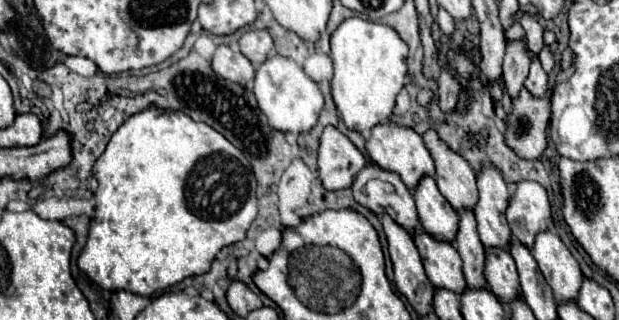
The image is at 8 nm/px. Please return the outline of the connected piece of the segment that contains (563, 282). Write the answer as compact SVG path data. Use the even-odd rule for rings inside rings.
M550 230L540 232L534 240L532 256L536 258L546 282L552 286L556 302L562 304L566 300L576 300L582 284L582 272L576 258L564 246L558 234Z

